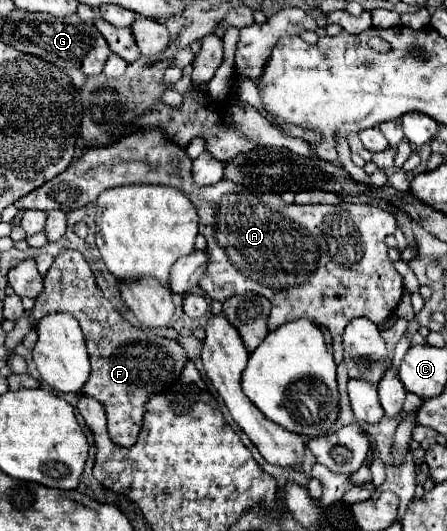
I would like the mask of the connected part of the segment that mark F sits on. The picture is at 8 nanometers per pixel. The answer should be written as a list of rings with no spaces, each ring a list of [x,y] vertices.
[[[63,249],[59,253],[43,283],[45,289],[35,299],[35,307],[31,311],[33,321],[57,311],[71,313],[79,321],[91,359],[91,373],[87,385],[83,385],[83,395],[99,399],[105,407],[111,441],[121,447],[133,445],[141,431],[145,401],[151,395],[161,393],[175,377],[181,375],[187,361],[185,349],[173,339],[153,331],[147,333],[145,329],[127,323],[103,297],[83,255],[73,249]]]

